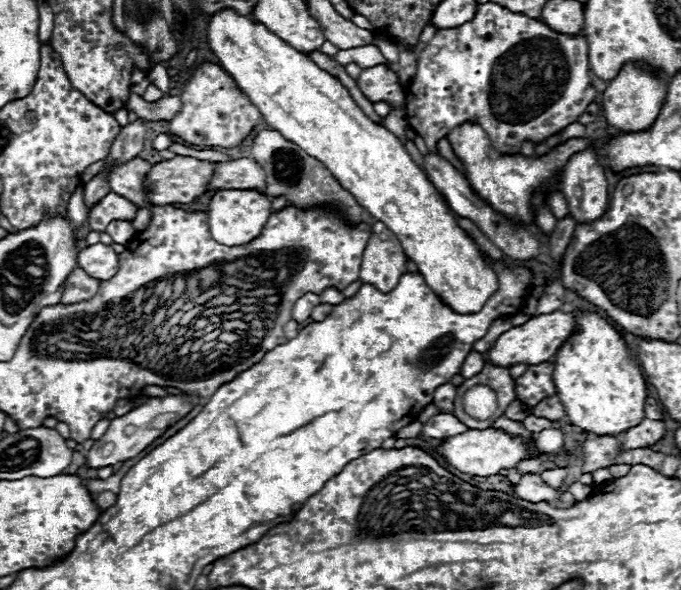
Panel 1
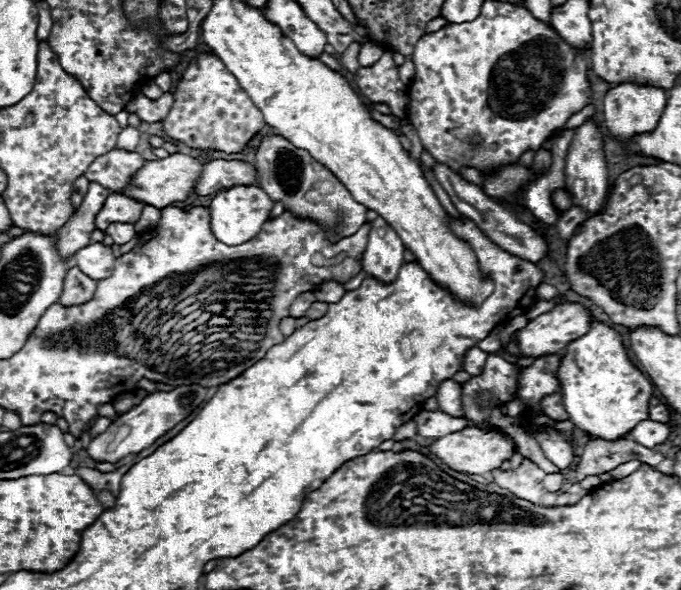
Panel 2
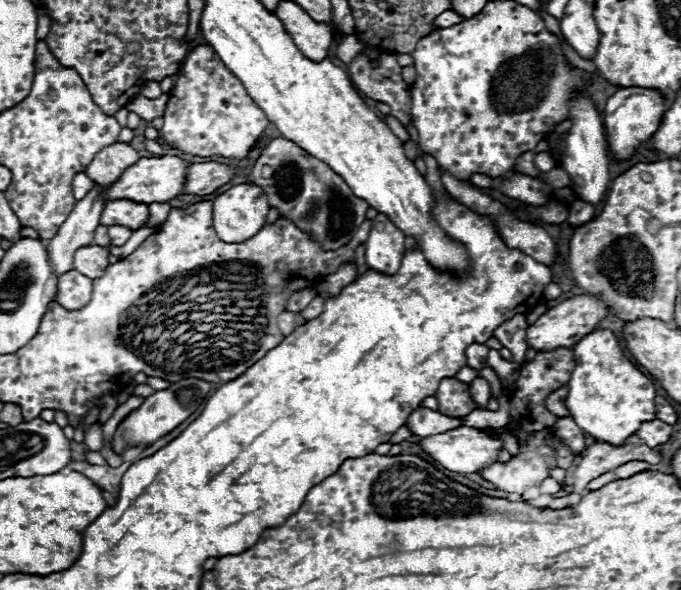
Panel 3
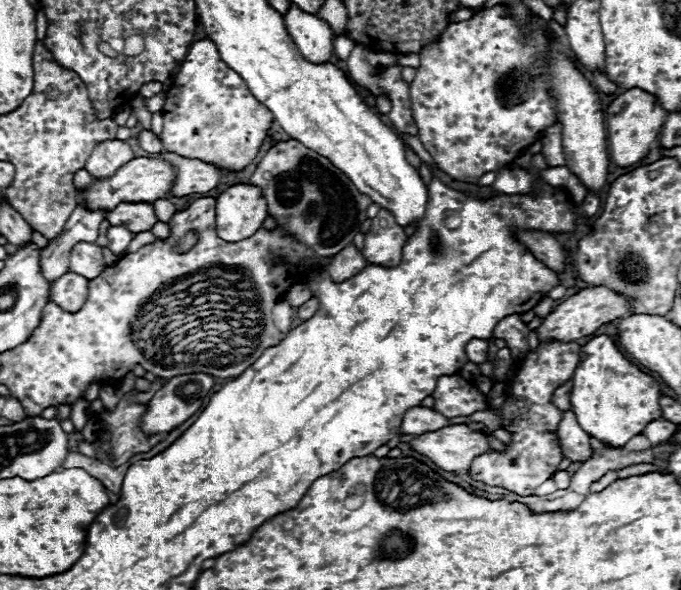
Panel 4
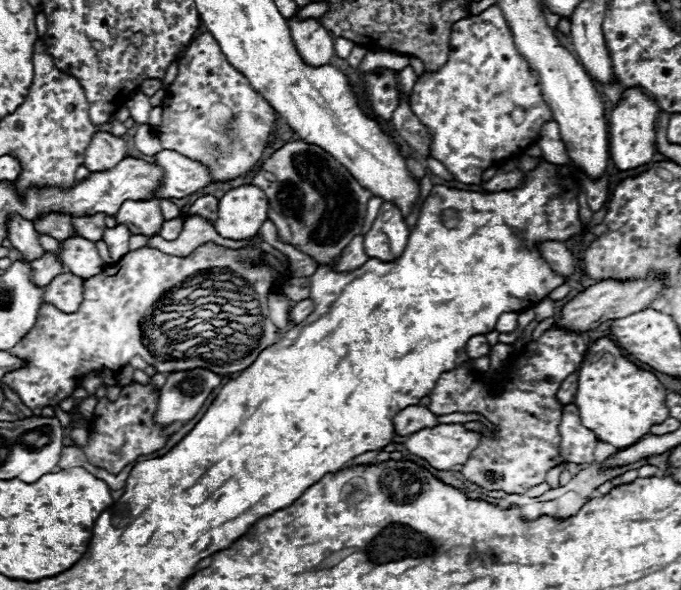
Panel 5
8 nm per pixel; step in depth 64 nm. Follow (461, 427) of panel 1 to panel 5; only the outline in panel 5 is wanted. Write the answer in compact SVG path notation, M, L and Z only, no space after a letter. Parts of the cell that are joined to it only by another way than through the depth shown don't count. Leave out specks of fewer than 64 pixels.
M408 406L406 410L400 410L394 416L394 428L398 436L406 436L406 434L414 434L422 428L432 428L440 424L436 420L436 414L432 414L428 408L424 406Z

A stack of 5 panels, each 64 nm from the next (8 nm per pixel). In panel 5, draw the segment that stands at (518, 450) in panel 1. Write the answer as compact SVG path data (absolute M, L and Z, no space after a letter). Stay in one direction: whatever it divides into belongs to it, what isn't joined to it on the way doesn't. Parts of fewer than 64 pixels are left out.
M438 424L408 434L404 446L410 454L426 460L432 468L448 470L452 466L464 464L478 442L480 436L466 430L462 424Z

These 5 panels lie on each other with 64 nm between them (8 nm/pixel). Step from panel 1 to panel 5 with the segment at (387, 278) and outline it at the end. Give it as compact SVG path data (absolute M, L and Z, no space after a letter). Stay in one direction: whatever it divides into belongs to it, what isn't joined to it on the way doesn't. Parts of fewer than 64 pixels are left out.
M384 202L378 216L364 238L364 250L370 258L380 258L384 262L398 258L410 238L406 218L394 202Z

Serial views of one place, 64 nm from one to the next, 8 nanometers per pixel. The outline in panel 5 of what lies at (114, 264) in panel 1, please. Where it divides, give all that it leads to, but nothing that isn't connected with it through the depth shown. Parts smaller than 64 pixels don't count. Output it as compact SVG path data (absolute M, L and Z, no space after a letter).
M72 236L68 240L60 242L62 250L62 262L68 268L68 272L80 276L80 278L92 278L102 272L104 262L94 246L94 242L82 238L82 236Z

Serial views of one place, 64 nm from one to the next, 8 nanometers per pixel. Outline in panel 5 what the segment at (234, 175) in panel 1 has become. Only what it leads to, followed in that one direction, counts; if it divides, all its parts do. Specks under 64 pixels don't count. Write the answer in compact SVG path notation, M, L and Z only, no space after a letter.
M174 150L158 152L154 162L164 168L164 178L154 192L156 198L184 198L210 184L210 174L204 164L184 158Z

